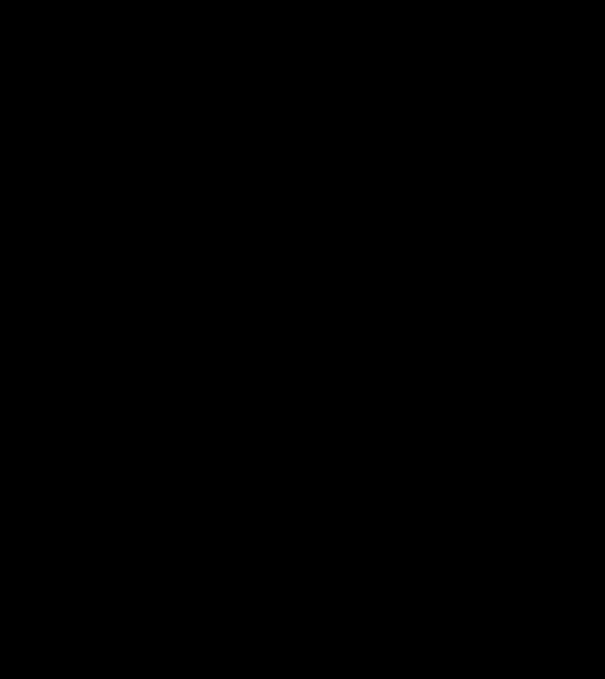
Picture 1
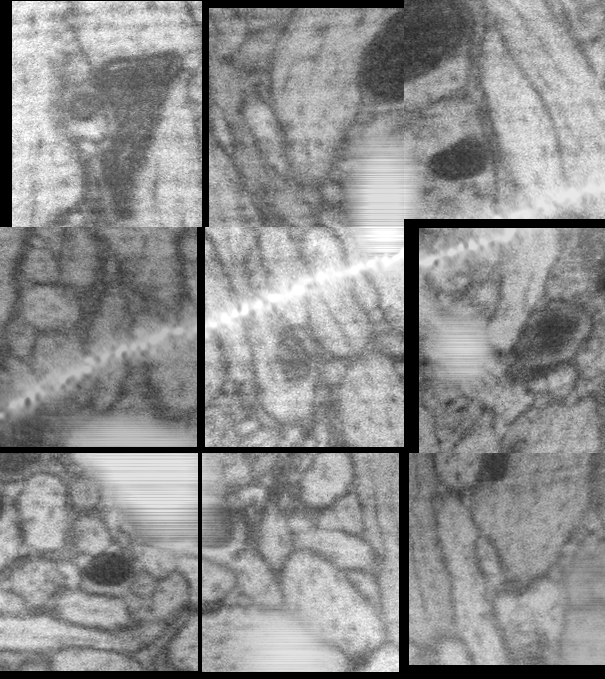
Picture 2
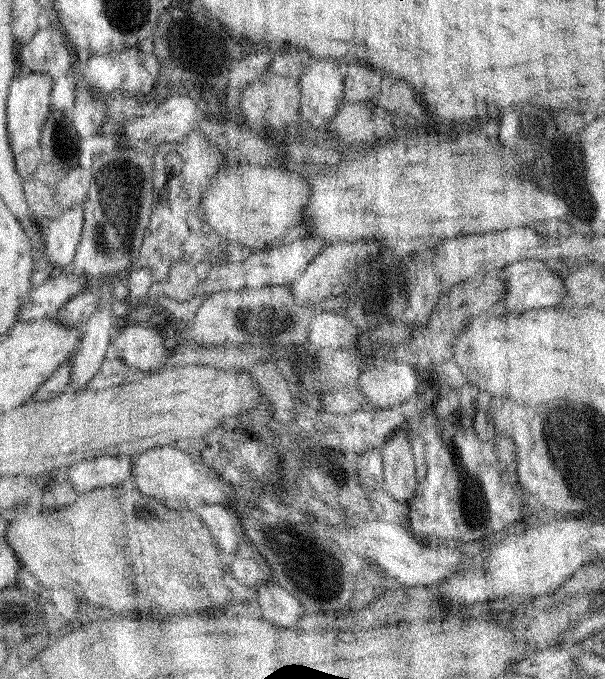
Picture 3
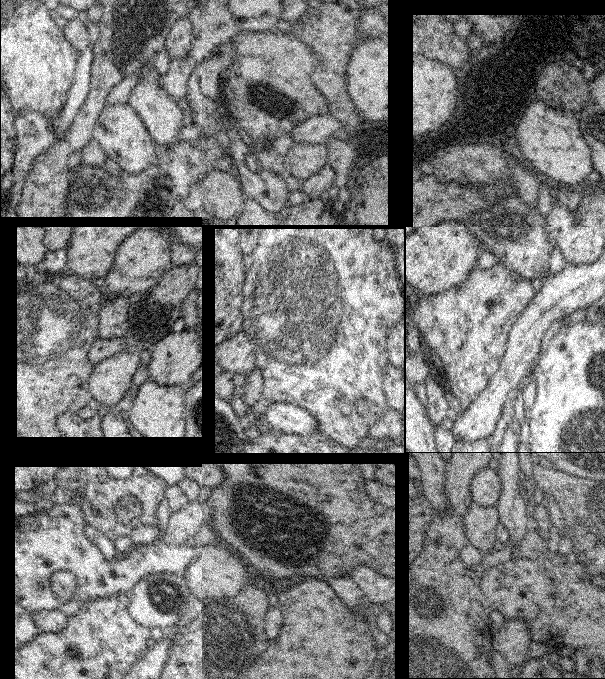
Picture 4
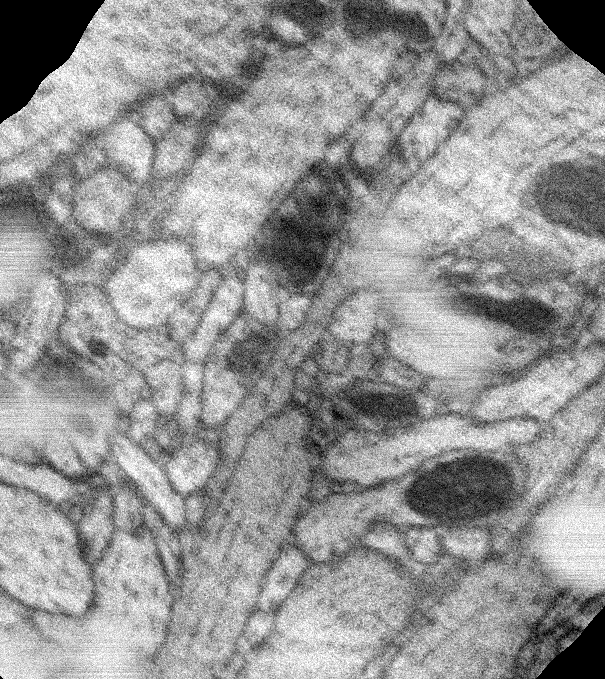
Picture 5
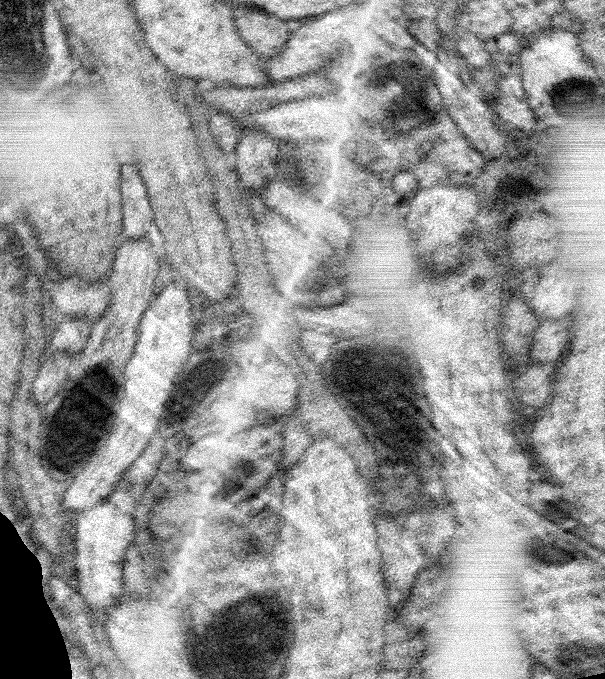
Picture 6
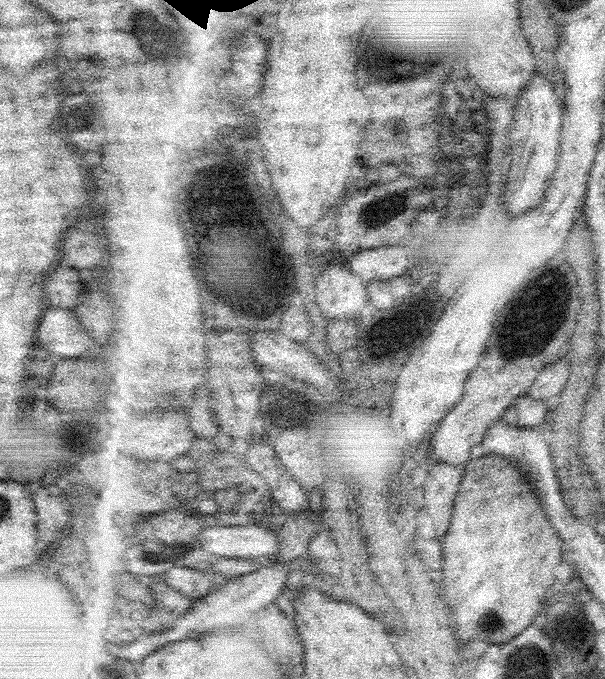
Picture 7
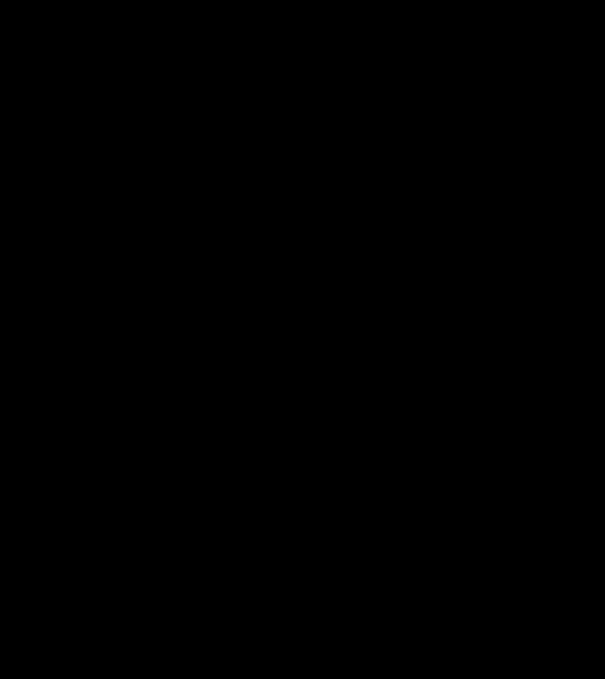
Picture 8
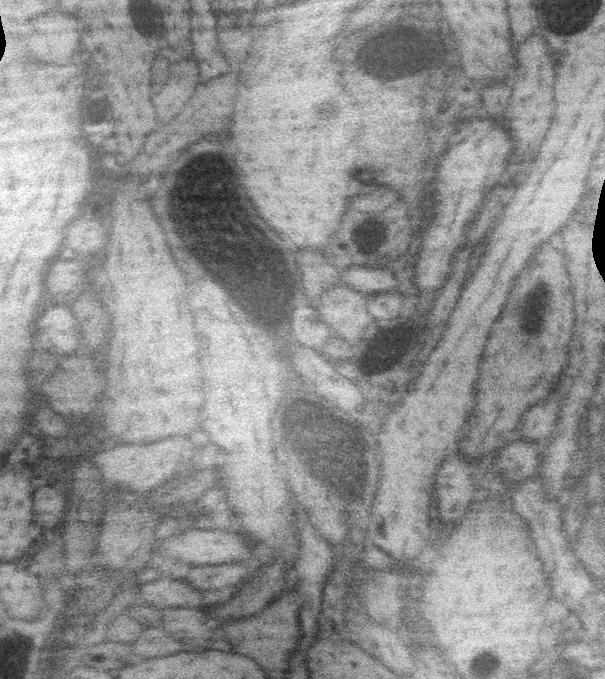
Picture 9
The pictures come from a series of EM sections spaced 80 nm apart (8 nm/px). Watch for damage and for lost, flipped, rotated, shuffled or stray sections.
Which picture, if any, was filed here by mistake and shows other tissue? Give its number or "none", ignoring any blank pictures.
4

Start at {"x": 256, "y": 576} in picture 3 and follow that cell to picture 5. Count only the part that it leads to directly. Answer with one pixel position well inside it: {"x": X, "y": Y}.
{"x": 422, "y": 545}

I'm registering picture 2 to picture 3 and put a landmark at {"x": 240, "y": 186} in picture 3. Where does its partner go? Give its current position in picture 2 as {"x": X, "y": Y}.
{"x": 152, "y": 393}

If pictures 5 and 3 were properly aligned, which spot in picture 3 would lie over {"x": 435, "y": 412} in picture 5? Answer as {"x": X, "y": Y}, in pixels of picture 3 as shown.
{"x": 355, "y": 504}

